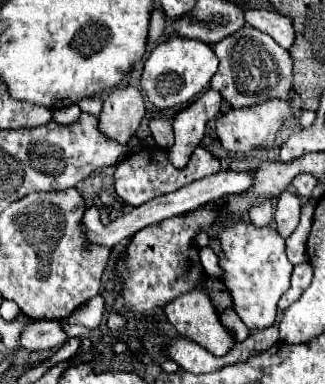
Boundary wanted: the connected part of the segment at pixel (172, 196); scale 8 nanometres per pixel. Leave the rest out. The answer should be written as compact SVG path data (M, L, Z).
M220 171L216 175L210 175L210 177L204 177L204 179L198 179L178 191L172 191L168 195L160 195L156 199L152 199L150 203L144 203L140 207L134 207L130 213L114 219L108 227L104 227L100 223L99 210L92 205L84 219L82 219L82 225L84 225L84 233L88 235L88 241L98 241L98 245L106 245L106 247L114 247L116 243L124 241L124 239L130 239L136 231L144 229L146 225L152 225L152 223L160 223L168 217L176 217L176 215L182 215L182 213L190 213L214 199L220 199L220 197L226 197L226 195L232 195L232 193L244 193L248 191L250 187L254 185L254 179L252 179L252 173L250 171Z

